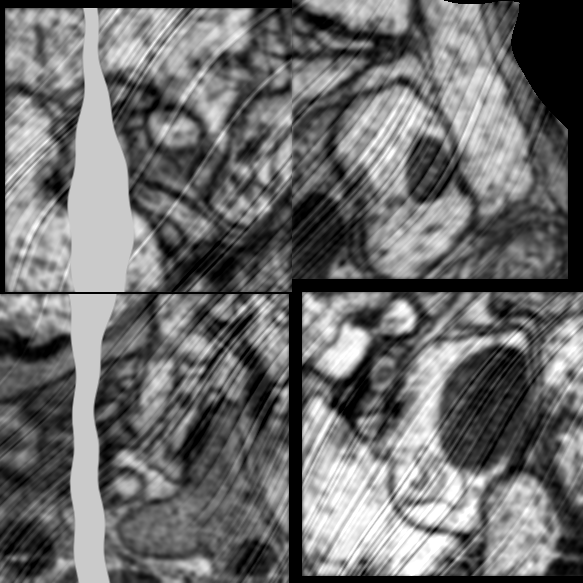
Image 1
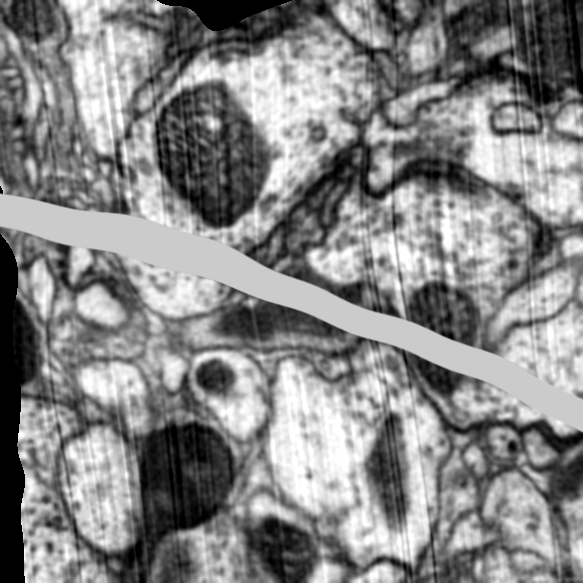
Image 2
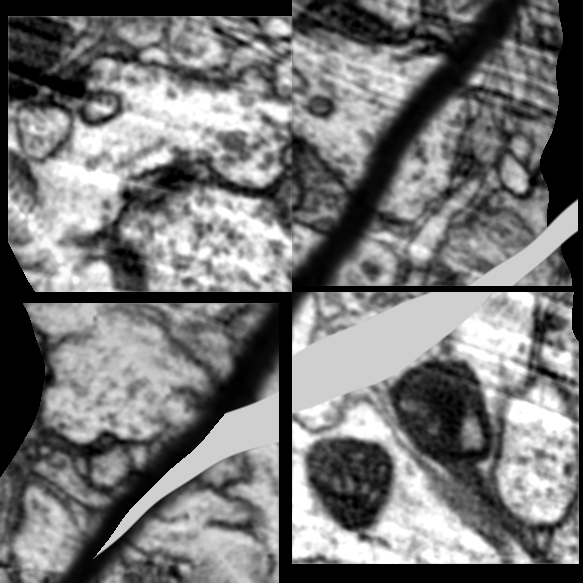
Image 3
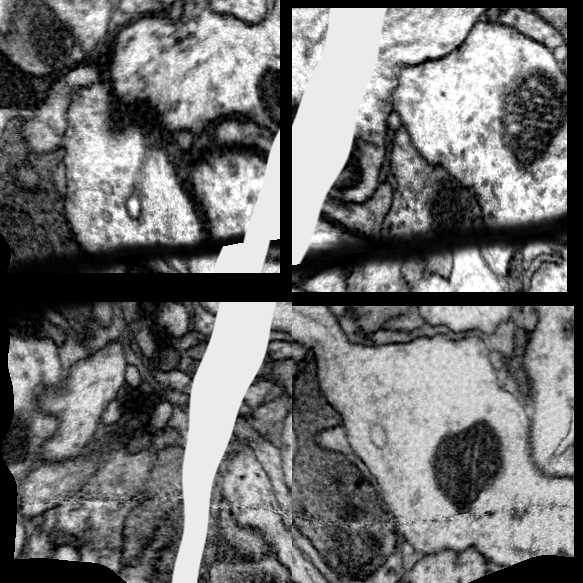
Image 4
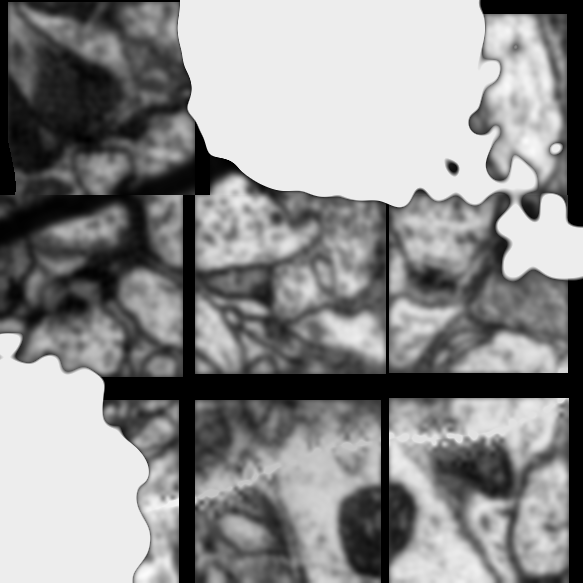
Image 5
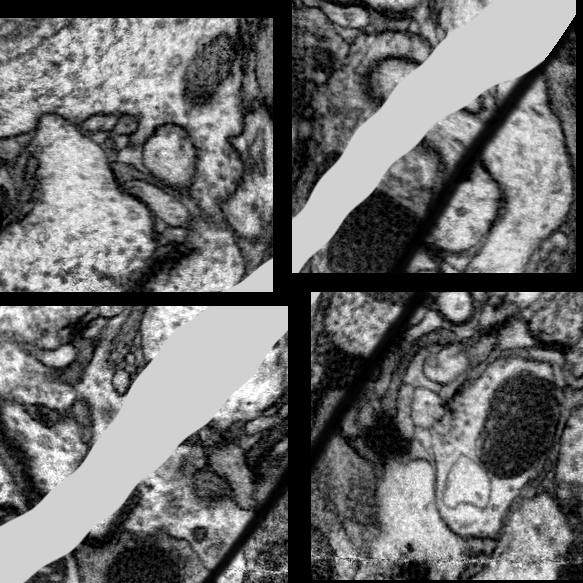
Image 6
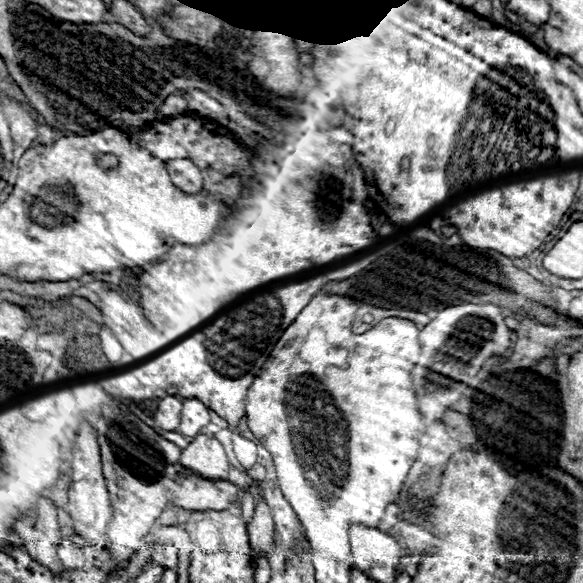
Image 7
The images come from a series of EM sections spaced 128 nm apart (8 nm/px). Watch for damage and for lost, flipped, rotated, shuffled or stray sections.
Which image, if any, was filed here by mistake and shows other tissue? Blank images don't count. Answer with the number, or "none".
none

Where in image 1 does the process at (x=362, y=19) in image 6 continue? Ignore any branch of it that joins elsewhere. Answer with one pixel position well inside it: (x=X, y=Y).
(x=335, y=42)

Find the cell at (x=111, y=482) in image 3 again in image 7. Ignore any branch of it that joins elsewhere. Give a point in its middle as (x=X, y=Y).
(x=168, y=418)

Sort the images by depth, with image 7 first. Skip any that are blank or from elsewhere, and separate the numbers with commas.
7, 2, 3, 5, 4, 1, 6

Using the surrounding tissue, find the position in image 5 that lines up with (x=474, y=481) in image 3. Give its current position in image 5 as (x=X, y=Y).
(x=491, y=523)

